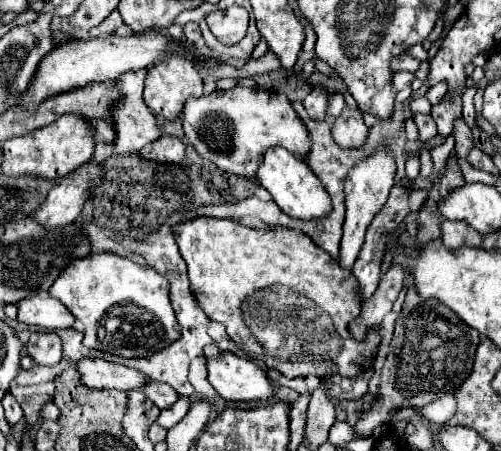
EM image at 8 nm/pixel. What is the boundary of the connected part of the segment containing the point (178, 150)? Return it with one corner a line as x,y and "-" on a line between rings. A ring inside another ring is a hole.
161,136
159,140
141,148
139,156
153,162
181,162
185,158
185,144
175,136

